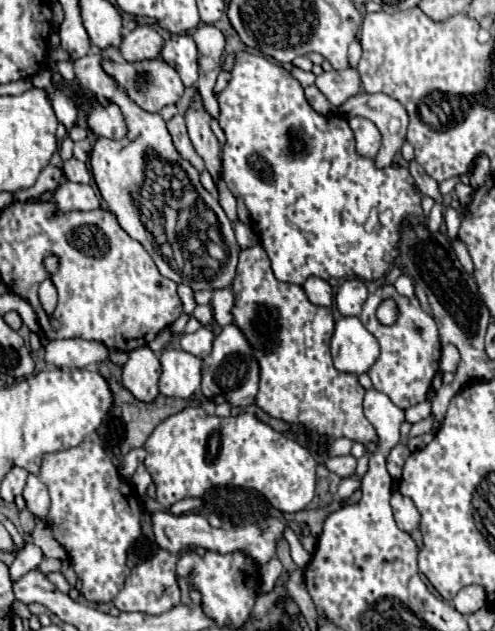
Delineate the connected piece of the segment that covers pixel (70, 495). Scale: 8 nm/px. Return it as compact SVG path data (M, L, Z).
M87 437L77 447L67 451L49 453L41 459L39 479L47 485L51 505L47 513L47 525L53 531L53 537L67 551L67 557L81 581L81 593L89 603L109 603L123 587L125 577L131 573L127 567L127 551L141 537L141 513L143 505L139 503L133 487L121 479L117 467L111 463L103 445L97 437Z

